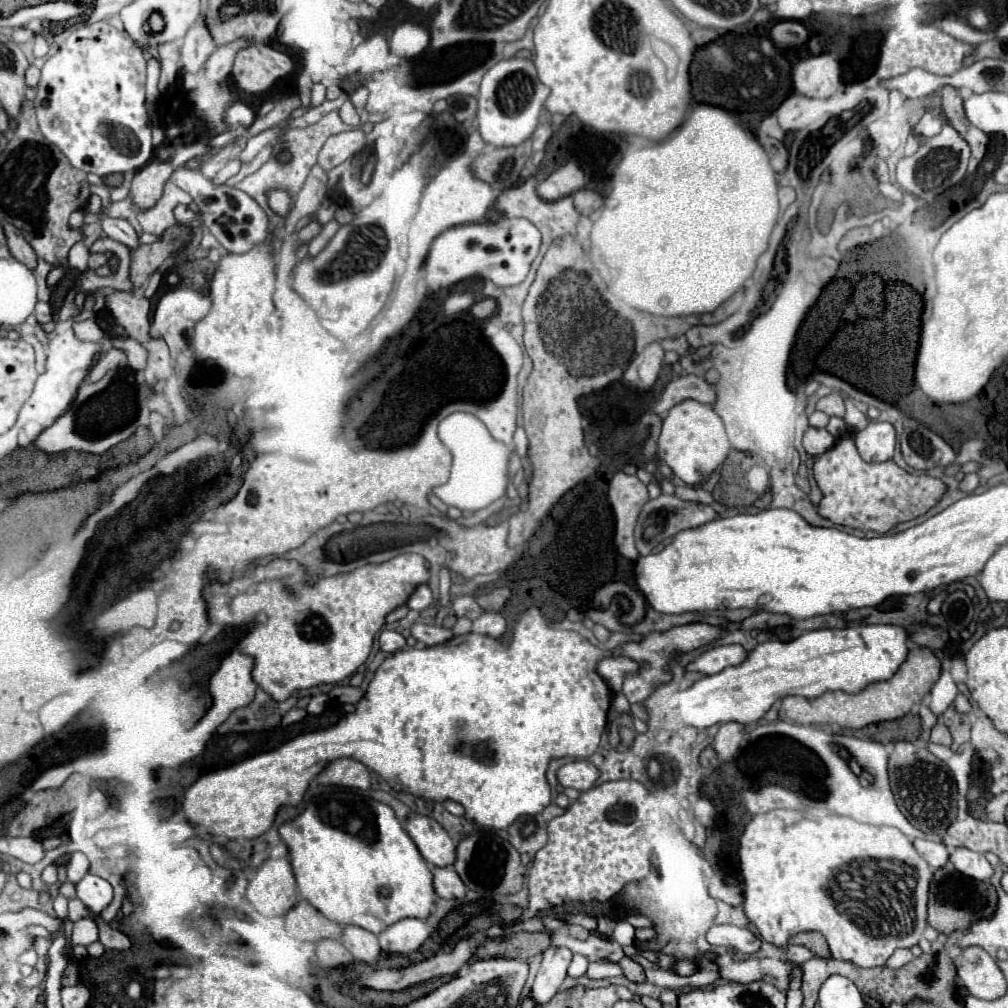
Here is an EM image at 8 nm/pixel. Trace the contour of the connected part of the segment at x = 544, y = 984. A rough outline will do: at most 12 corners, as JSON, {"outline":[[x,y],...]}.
{"outline":[[549,946],[529,990],[547,1004],[567,976],[571,950]]}

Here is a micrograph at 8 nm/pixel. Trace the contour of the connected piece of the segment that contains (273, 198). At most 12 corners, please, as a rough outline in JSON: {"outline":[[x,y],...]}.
{"outline":[[283,190],[269,192],[269,206],[277,214],[289,212],[291,196]]}

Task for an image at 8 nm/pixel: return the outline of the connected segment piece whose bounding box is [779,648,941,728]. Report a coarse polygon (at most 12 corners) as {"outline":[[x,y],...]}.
{"outline":[[911,648],[887,682],[859,694],[787,696],[779,720],[863,728],[903,718],[941,676],[929,648]]}

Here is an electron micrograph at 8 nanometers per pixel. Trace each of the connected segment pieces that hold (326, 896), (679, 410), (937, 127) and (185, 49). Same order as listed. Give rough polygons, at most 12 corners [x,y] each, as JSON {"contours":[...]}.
{"contours":[[[331,788],[283,824],[299,896],[381,934],[433,872],[393,808]],[[683,400],[663,420],[659,458],[699,484],[729,452],[721,418]],[[933,112],[915,126],[917,136],[931,138],[941,132],[943,116]],[[203,16],[181,46],[181,70],[195,74],[215,52]]]}

